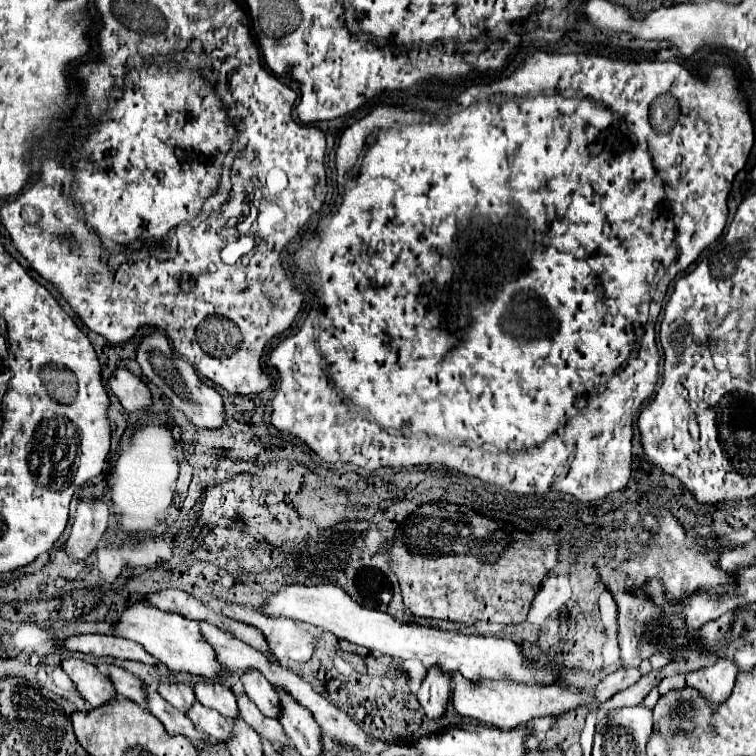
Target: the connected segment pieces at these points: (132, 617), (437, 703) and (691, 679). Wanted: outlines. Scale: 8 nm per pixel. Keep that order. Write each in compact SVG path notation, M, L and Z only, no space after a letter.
M133 603L123 611L119 621L113 623L113 633L117 637L137 641L145 649L149 649L149 653L159 663L167 665L169 671L187 671L187 673L207 677L207 679L219 677L225 671L225 667L221 663L217 663L211 645L201 637L199 623L189 621L177 613L167 613L167 611L161 611L161 609L145 605L145 603Z
M429 669L417 689L417 699L429 719L439 719L449 699L449 675L441 669Z
M721 657L705 669L691 671L687 675L687 685L699 689L709 701L721 703L729 697L737 677L737 665L731 657Z

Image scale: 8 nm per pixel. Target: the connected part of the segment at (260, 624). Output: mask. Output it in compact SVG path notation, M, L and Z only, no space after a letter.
M227 601L221 611L231 619L237 619L261 629L277 659L293 659L299 663L311 659L315 637L307 629L295 625L291 619L265 617L265 613L233 601Z

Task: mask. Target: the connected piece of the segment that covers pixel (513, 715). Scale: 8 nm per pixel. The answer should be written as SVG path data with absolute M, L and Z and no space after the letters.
M617 669L615 673L607 675L595 689L563 689L559 685L549 685L549 687L537 687L537 685L519 685L511 681L469 681L461 677L461 673L453 673L453 691L451 691L451 701L453 707L459 715L479 719L487 725L499 727L499 729L513 729L519 723L525 723L533 717L553 717L559 713L565 713L569 709L575 709L587 701L603 703L609 701L615 693L623 691L625 687L631 687L637 683L641 677L639 669Z

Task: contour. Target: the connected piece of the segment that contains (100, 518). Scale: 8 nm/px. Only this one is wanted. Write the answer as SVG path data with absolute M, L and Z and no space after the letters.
M101 499L79 501L77 515L71 527L71 535L65 541L65 549L73 561L85 559L91 551L95 551L103 531L107 529L109 519L109 505Z

